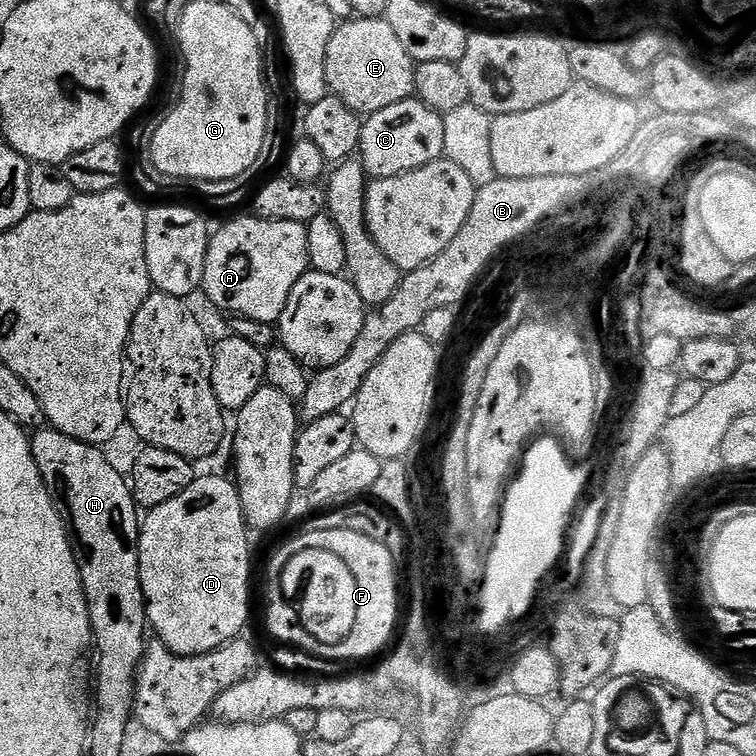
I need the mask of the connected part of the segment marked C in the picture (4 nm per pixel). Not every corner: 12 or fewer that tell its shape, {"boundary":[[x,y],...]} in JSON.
{"boundary":[[413,98],[363,121],[372,180],[441,159],[443,115]]}

